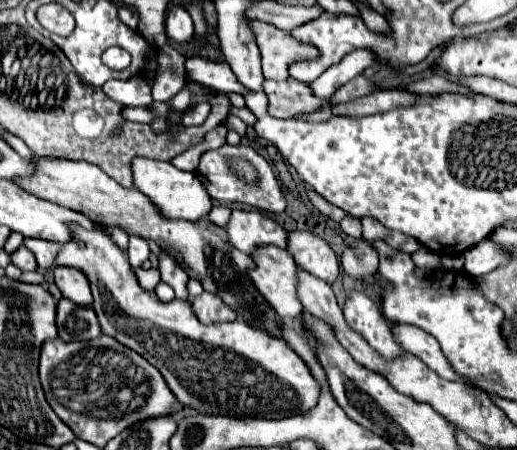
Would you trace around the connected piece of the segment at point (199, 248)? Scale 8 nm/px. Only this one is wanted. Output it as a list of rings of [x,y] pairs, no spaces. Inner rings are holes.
[[[40,158],[34,166],[36,176],[32,176],[32,180],[16,180],[24,190],[36,196],[44,196],[56,204],[76,208],[78,212],[84,212],[90,220],[96,220],[102,226],[118,226],[128,236],[154,240],[168,254],[174,254],[176,250],[174,256],[189,278],[196,278],[206,292],[218,296],[226,306],[230,306],[236,312],[238,320],[246,322],[252,328],[260,328],[272,336],[282,336],[280,316],[274,312],[274,308],[270,308],[270,304],[264,300],[264,296],[258,292],[258,288],[248,276],[248,272],[256,268],[254,260],[250,256],[244,256],[244,252],[240,252],[238,248],[234,250],[230,246],[224,228],[212,224],[208,218],[202,218],[198,222],[170,220],[160,212],[160,208],[156,208],[156,204],[152,204],[148,196],[140,194],[136,188],[122,188],[100,168],[88,162]]]

